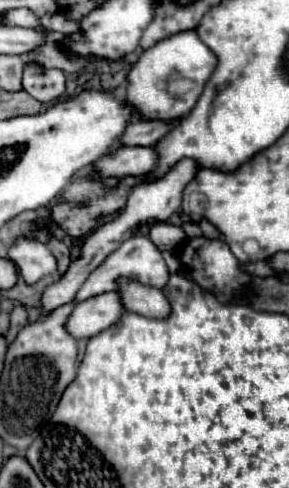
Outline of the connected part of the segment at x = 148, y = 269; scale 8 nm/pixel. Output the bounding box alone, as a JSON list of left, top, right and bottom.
[76,236,170,302]

